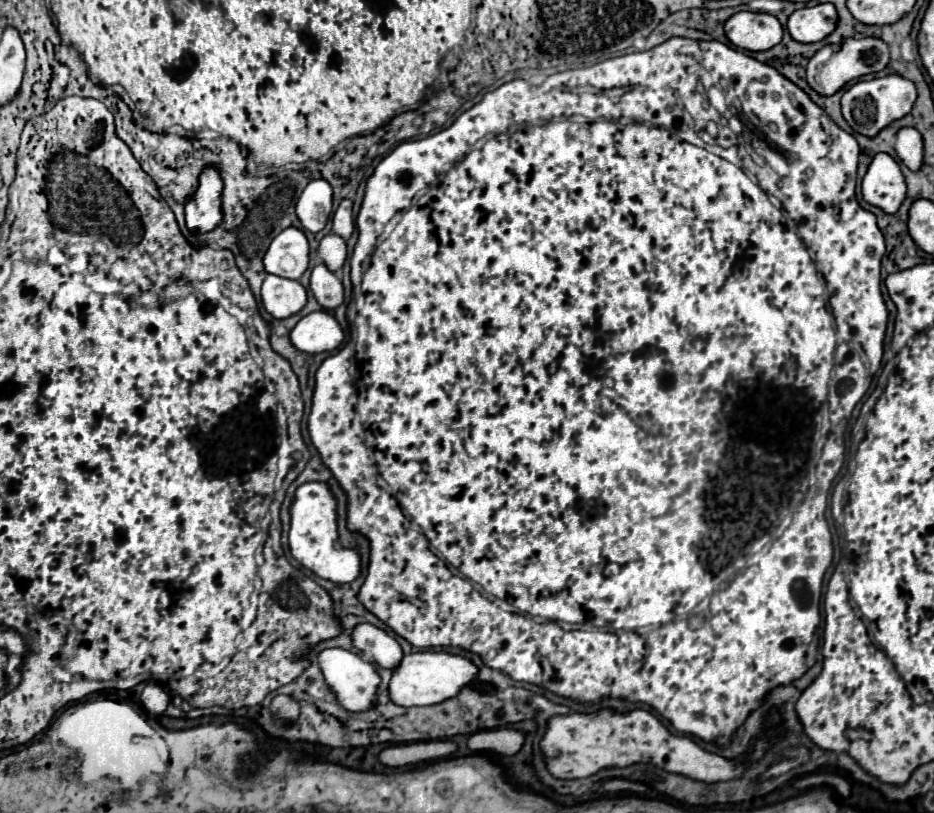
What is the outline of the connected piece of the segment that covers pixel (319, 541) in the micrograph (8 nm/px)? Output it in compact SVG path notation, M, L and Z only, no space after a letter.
M312 481L296 489L296 499L292 503L290 515L290 553L292 557L312 573L334 583L352 583L360 575L360 555L356 549L340 547L338 543L338 503L328 487L328 483Z

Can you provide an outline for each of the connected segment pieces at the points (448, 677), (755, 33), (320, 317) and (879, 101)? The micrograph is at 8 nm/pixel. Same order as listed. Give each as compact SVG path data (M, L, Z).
M418 651L412 655L404 655L402 663L392 675L390 681L390 699L402 707L422 707L422 705L436 705L456 697L472 679L476 679L478 667L466 659L464 655L454 655L446 651Z
M740 11L726 25L728 41L744 51L768 51L782 41L782 25L774 15Z
M312 311L292 329L290 341L298 351L310 355L336 351L344 341L344 331L328 311Z
M888 75L872 81L858 81L842 95L842 115L846 123L864 137L876 137L884 127L908 115L916 101L916 87L900 75Z

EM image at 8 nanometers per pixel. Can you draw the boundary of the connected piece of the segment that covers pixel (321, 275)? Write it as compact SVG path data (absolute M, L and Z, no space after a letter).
M316 265L312 269L312 277L310 277L310 289L316 297L316 301L332 311L338 305L342 305L344 301L344 289L342 289L342 281L326 267L326 265Z

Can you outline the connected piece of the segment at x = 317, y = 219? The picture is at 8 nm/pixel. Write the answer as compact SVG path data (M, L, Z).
M310 181L296 203L296 215L302 227L310 233L318 233L326 227L332 213L332 187L328 181Z

